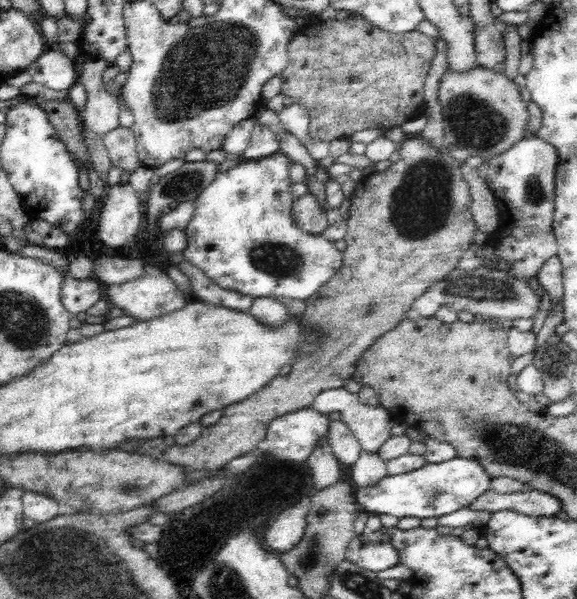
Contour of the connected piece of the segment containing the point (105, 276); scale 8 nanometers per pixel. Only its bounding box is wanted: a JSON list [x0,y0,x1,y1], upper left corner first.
[92,256,144,286]

